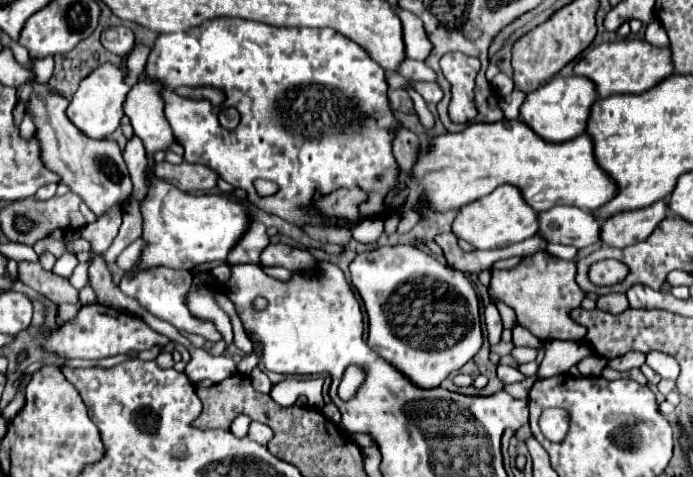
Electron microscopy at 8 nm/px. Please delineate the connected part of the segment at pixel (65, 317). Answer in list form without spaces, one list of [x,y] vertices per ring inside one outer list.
[[[72,303],[60,305],[60,307],[58,307],[58,315],[56,315],[56,319],[60,319],[58,325],[66,325],[66,321],[74,319],[78,311],[80,311],[80,305],[72,305]]]

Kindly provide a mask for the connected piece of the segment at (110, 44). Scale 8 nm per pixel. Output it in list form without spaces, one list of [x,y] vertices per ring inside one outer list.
[[[124,25],[108,27],[102,33],[102,45],[114,55],[124,55],[134,47],[134,33],[130,27],[124,27]]]

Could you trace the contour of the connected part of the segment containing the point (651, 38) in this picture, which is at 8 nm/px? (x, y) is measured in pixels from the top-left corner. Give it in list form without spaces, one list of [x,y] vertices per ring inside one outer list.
[[[654,19],[654,21],[646,27],[644,39],[646,39],[650,45],[656,45],[656,47],[668,47],[668,45],[670,45],[668,35],[666,35],[666,29],[662,27],[662,23],[660,23],[658,19]]]

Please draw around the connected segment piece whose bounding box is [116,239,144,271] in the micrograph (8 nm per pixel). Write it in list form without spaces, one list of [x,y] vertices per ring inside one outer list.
[[[142,239],[134,241],[130,247],[126,247],[126,249],[120,253],[120,257],[116,259],[116,265],[118,265],[120,269],[124,269],[124,271],[130,271],[130,269],[138,263],[142,249],[144,249],[144,241],[142,241]]]

